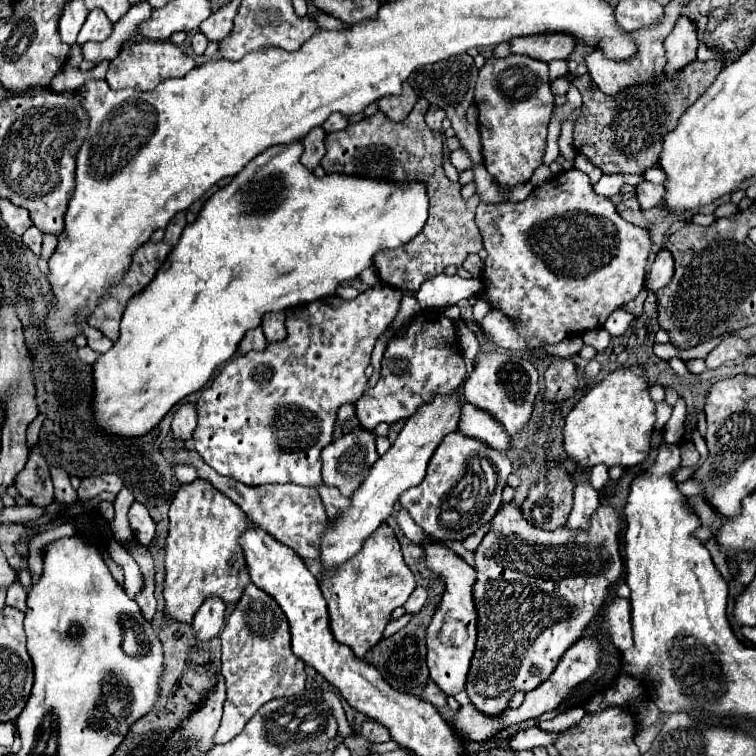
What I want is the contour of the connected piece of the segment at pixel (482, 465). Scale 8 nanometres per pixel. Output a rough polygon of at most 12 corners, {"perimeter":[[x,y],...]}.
{"perimeter":[[455,431],[399,503],[465,541],[497,513],[511,461]]}

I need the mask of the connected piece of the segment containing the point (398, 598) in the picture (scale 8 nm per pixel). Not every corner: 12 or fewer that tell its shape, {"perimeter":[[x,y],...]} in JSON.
{"perimeter":[[393,529],[321,579],[335,641],[361,659],[415,591]]}

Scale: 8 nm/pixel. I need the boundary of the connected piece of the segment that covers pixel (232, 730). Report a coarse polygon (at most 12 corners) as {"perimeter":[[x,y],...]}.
{"perimeter":[[249,583],[221,631],[215,743],[261,705],[305,693],[305,663],[269,593]]}

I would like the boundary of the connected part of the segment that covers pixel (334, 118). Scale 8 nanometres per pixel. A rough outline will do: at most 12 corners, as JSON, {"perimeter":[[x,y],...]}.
{"perimeter":[[335,113],[323,123],[325,133],[341,131],[347,117]]}

